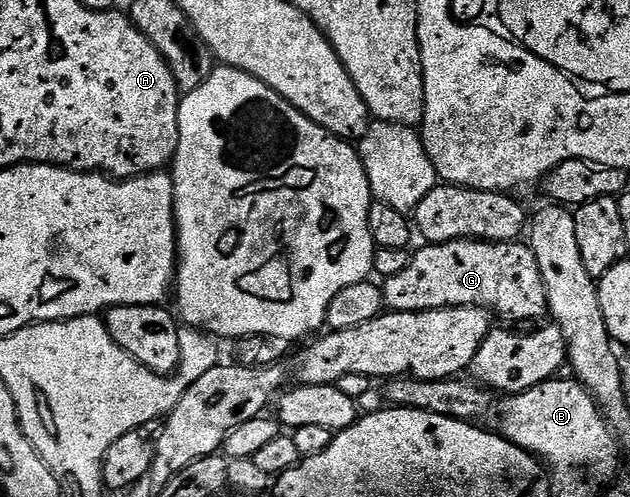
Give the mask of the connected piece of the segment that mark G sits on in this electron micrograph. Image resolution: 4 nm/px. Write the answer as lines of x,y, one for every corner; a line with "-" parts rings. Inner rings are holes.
446,241
442,245
426,243
421,246
423,249
419,253
415,252
410,259
410,265
404,267
404,271
400,271
394,277
385,278
384,281
384,305
387,310
395,313
423,313
425,309
445,309
455,305
474,305
477,309
487,311
495,311
502,317
510,316
514,321
528,321
530,319
538,319
543,317
549,310
547,305
547,291
544,287
543,276
540,275
538,264
536,263
536,255
530,250
529,244
519,243
518,241

